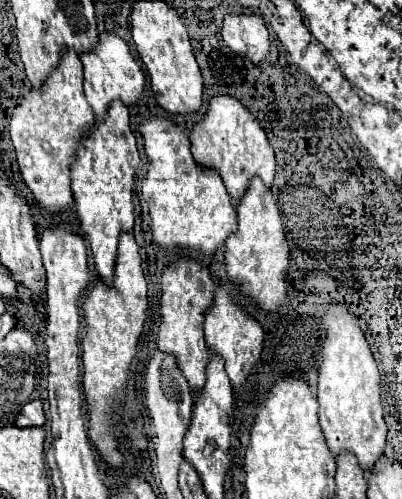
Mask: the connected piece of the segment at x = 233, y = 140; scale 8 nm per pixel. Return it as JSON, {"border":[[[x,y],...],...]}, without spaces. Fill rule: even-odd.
{"border":[[[217,95],[211,99],[205,117],[191,131],[191,153],[199,167],[213,169],[223,179],[231,203],[239,203],[249,183],[259,177],[267,187],[275,179],[275,155],[259,121],[237,99]]]}

